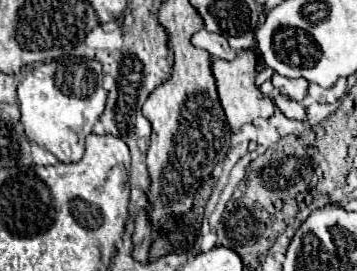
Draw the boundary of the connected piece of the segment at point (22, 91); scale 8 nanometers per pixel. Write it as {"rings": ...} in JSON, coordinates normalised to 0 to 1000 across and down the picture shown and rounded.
{"rings":[[[143,225],[87,255],[48,321],[70,498],[143,557],[165,594],[204,601],[232,579],[238,506],[294,402],[289,262],[277,225]]]}

